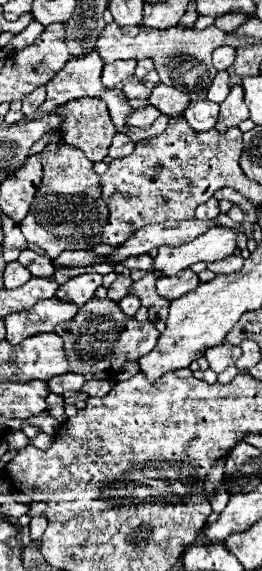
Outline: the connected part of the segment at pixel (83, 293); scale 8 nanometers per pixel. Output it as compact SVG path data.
M84 274L78 278L68 280L56 290L56 298L62 302L72 302L76 306L86 304L86 300L94 298L96 288L102 286L102 276L100 274Z

